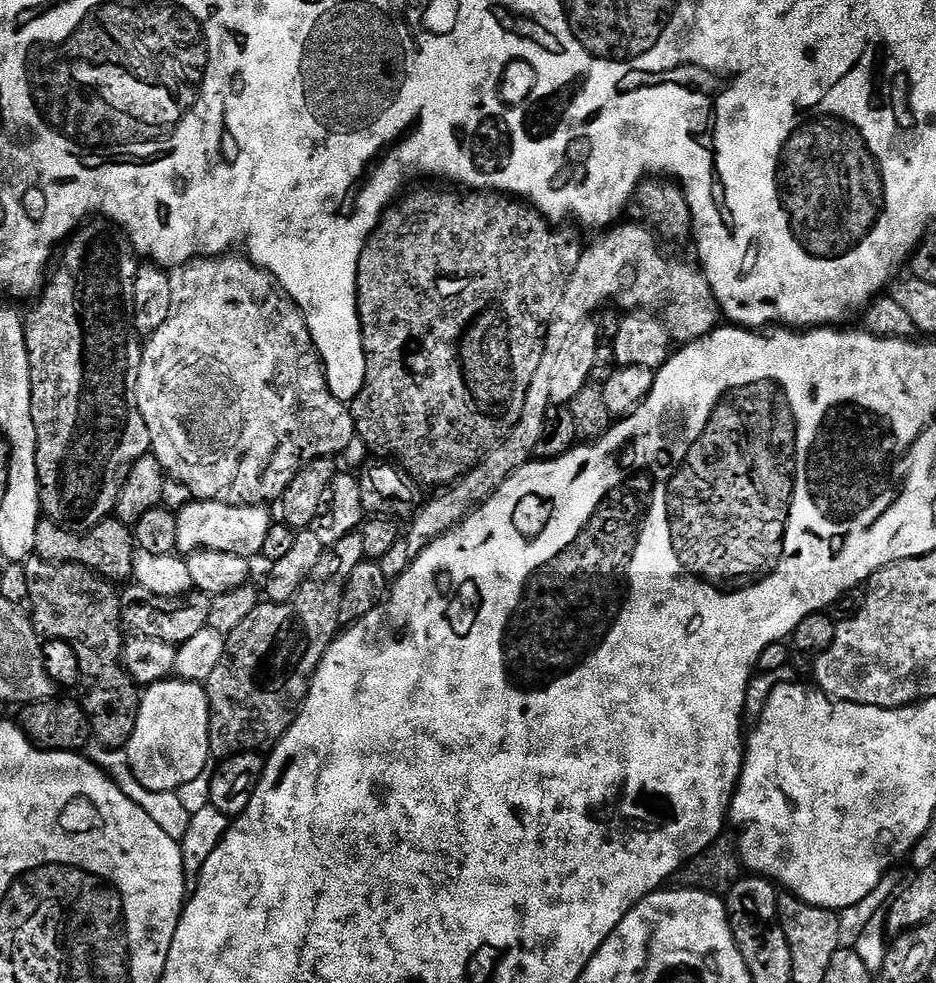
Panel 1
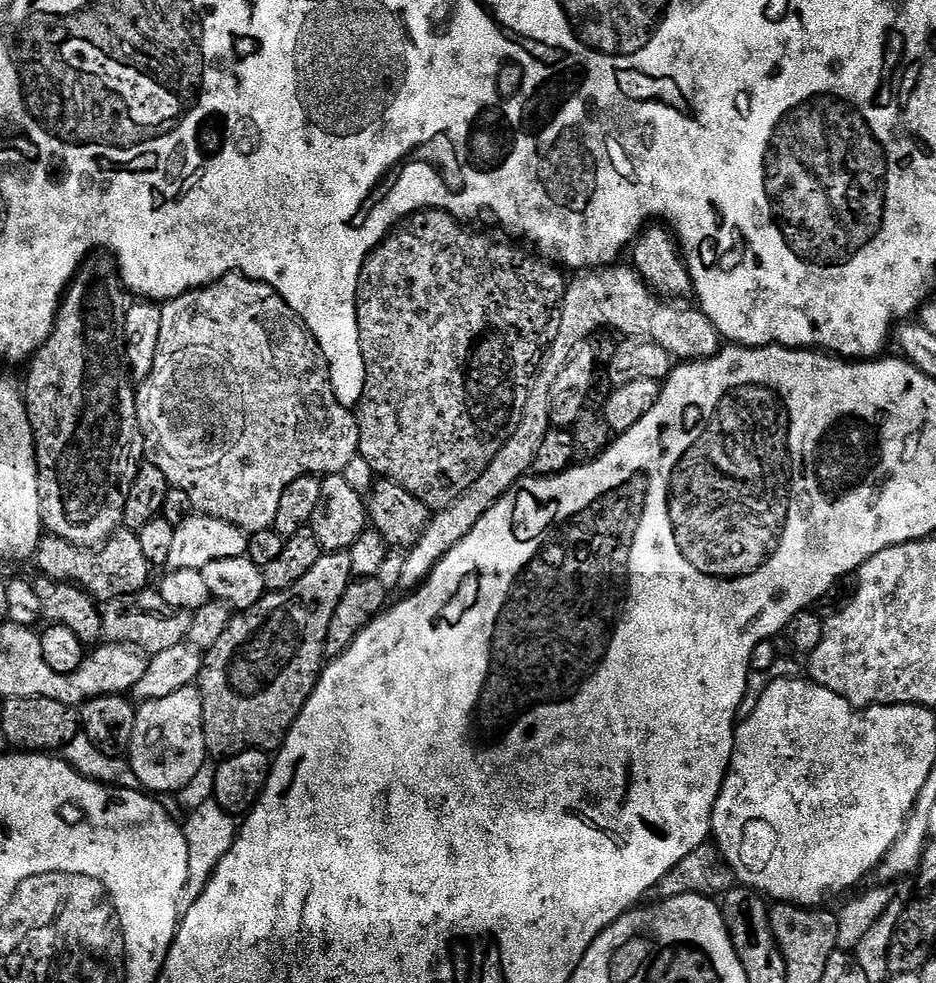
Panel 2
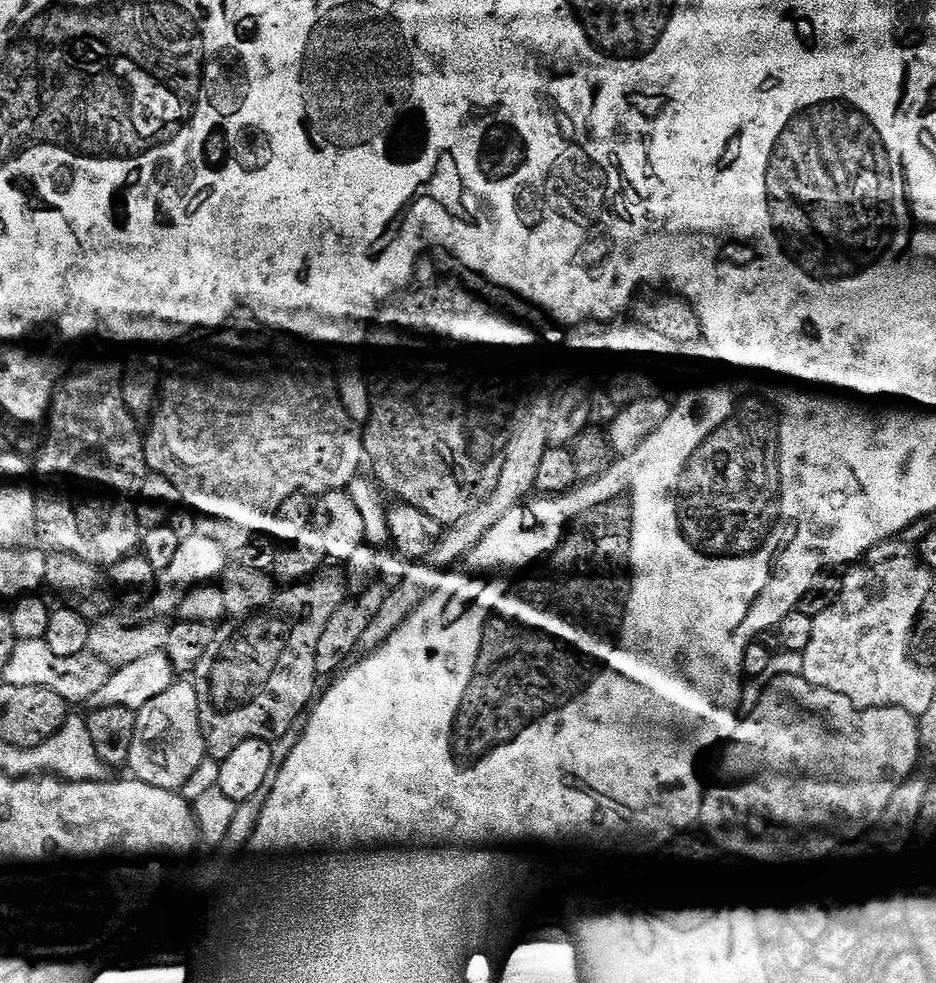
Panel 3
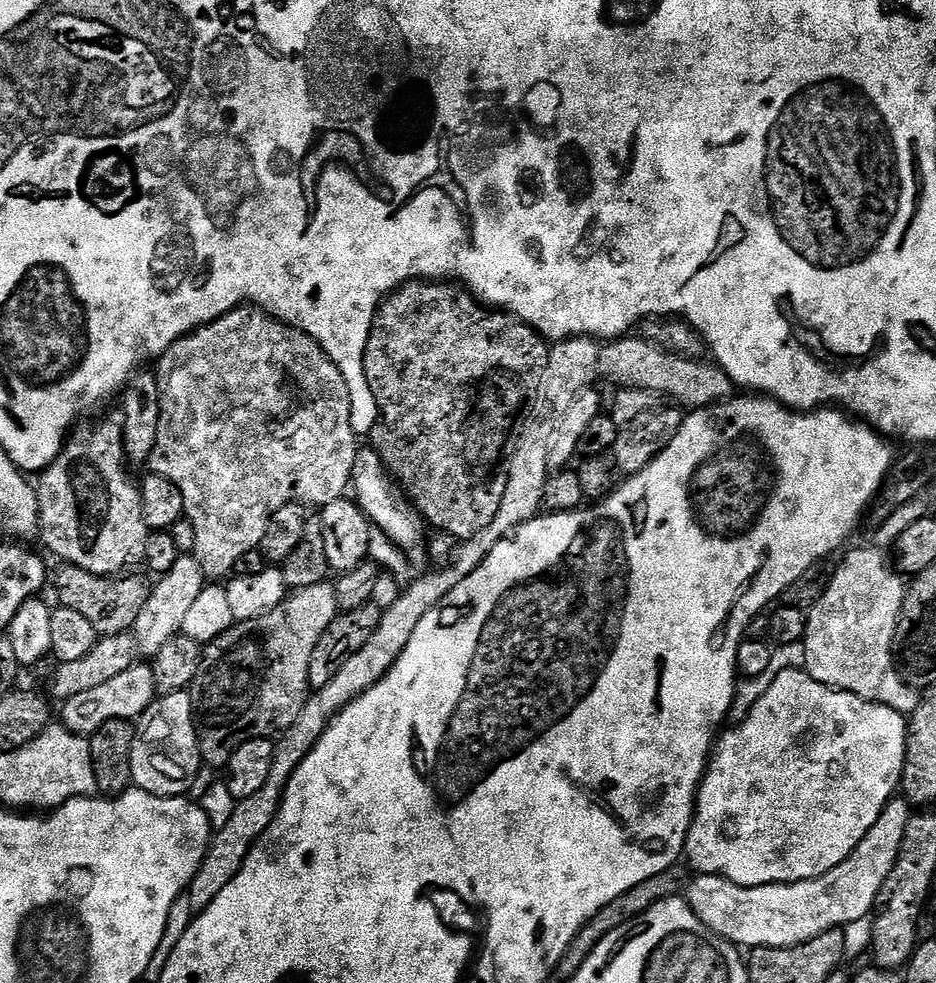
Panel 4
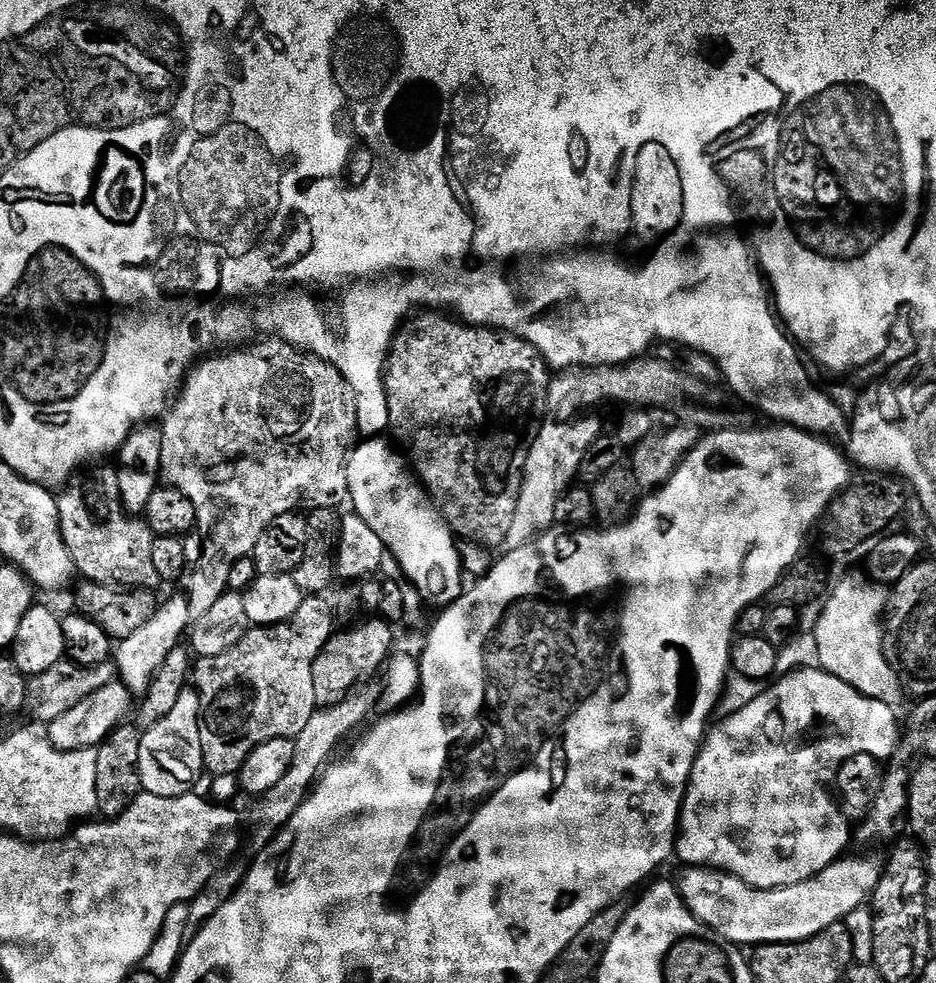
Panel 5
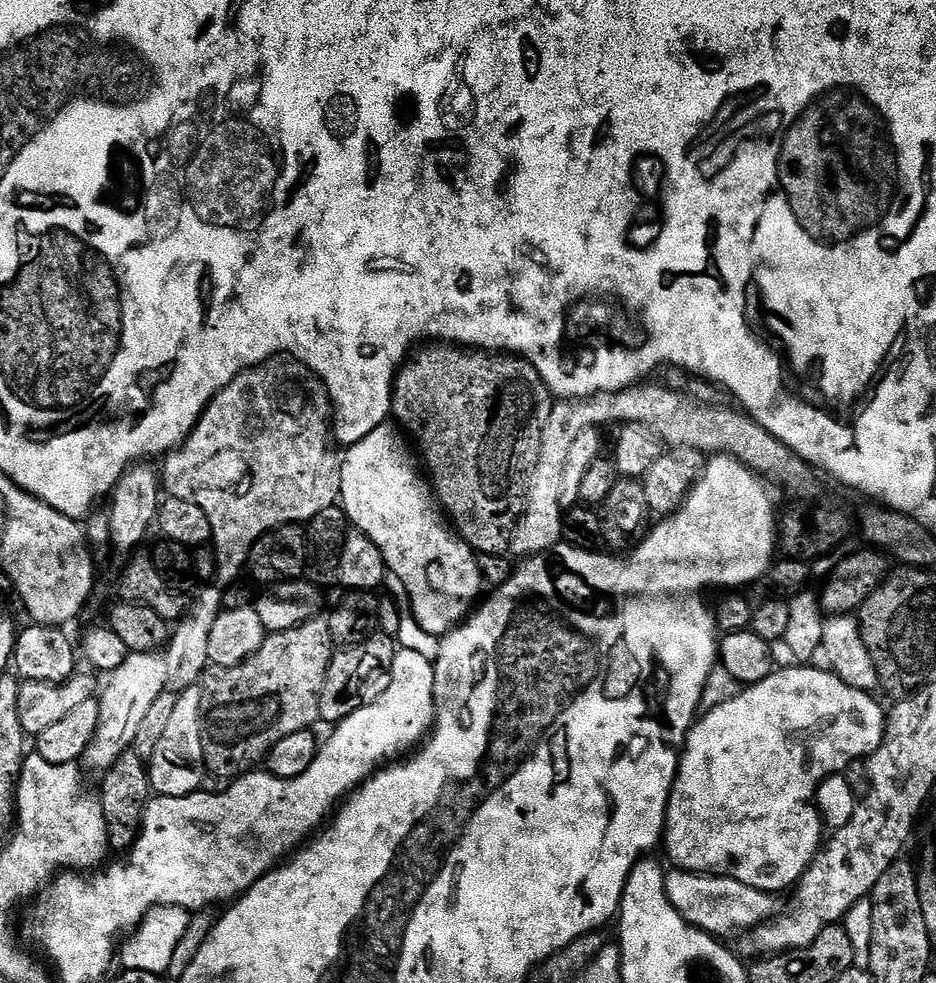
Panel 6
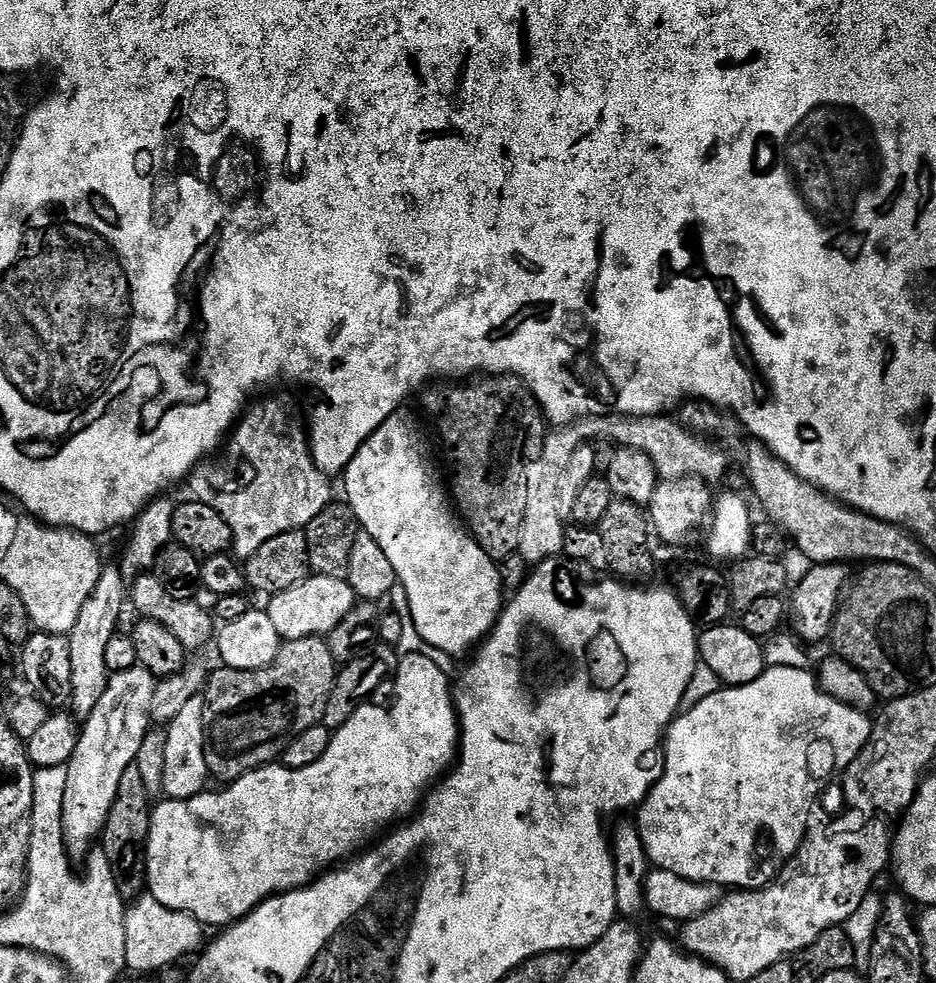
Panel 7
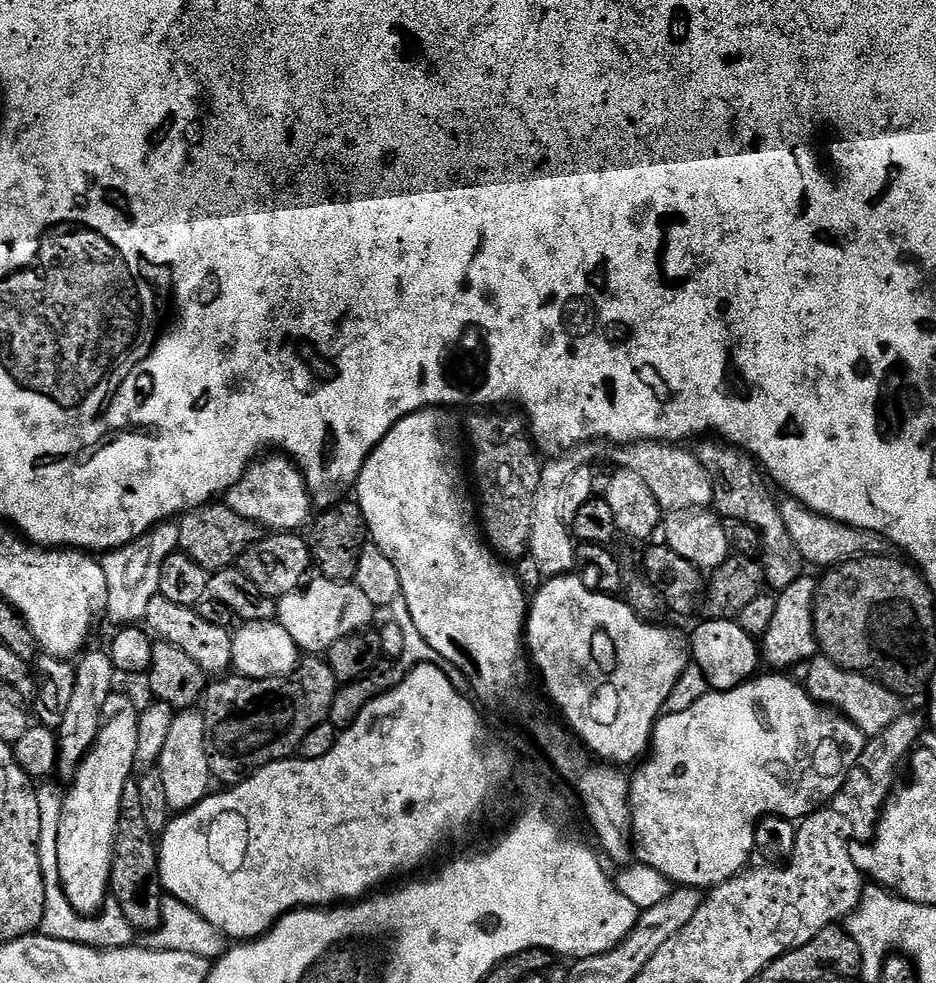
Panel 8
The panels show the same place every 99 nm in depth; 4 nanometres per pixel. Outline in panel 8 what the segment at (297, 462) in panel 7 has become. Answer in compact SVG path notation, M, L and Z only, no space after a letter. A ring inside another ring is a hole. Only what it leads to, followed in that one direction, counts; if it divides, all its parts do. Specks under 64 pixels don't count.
M268 454L249 463L244 479L238 481L227 492L226 503L242 518L252 520L256 525L263 526L265 529L266 527L272 528L268 530L279 530L284 534L300 530L304 523L305 527L314 512L308 483L305 482L303 474L295 463L283 454Z

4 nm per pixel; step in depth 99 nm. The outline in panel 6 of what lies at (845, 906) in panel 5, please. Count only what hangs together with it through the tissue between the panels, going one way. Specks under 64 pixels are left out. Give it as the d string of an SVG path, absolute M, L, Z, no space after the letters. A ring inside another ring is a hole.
M672 870L664 877L668 901L682 914L685 924L692 924L717 938L728 938L731 932L743 933L777 915L777 897L754 886L746 886L729 876L710 876L706 872Z

